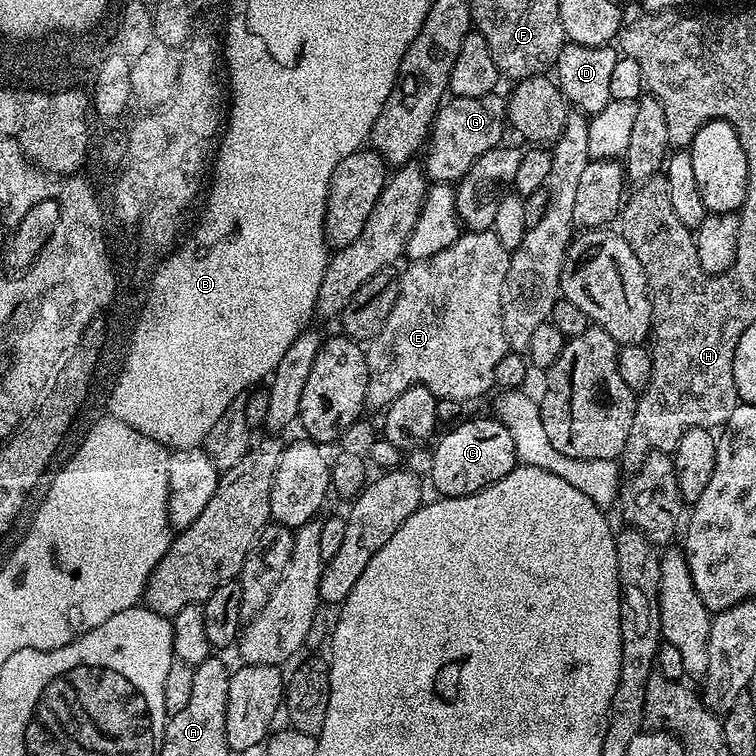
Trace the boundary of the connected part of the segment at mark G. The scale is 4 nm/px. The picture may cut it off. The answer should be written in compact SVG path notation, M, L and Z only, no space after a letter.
M491 94L482 97L462 98L452 96L445 99L436 117L432 120L432 130L426 141L422 167L424 175L432 182L459 182L486 154L486 150L501 143L500 135L506 132L506 100L503 95Z

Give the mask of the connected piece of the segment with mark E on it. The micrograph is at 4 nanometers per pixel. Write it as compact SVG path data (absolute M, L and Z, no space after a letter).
M491 230L487 232L465 231L453 244L446 246L446 250L438 250L438 254L434 254L425 260L411 261L407 265L409 268L404 273L402 271L399 273L400 293L398 298L385 316L382 330L378 330L378 334L373 336L366 344L368 358L368 399L366 404L369 409L383 410L387 408L394 402L394 398L398 398L398 394L402 394L402 390L406 390L415 384L426 386L426 390L430 390L438 398L454 398L461 402L476 400L479 396L486 395L488 391L493 391L496 382L494 370L498 366L498 362L502 362L502 358L510 350L506 342L506 334L502 330L502 314L500 313L509 255L509 249L502 246L502 242L496 237L495 232Z

